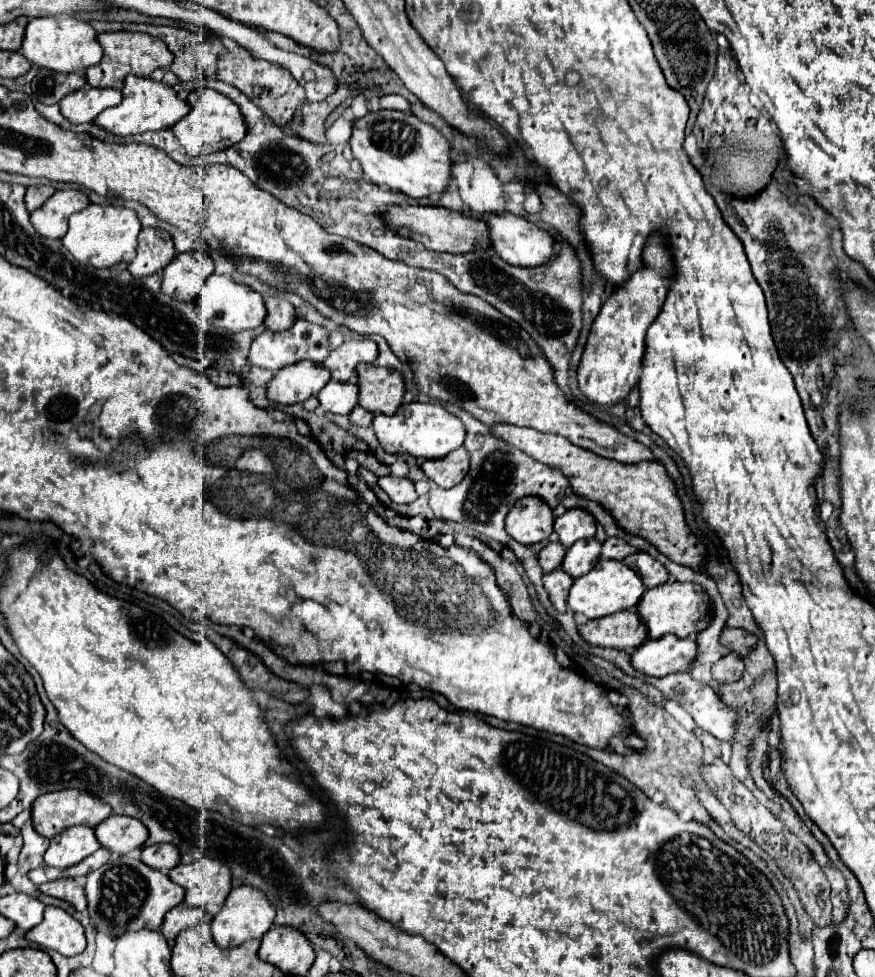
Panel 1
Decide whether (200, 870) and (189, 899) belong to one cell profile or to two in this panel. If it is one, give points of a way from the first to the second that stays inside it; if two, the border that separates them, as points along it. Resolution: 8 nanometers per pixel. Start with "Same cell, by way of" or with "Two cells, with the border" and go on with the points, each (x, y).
Same cell, by way of (203, 898)

